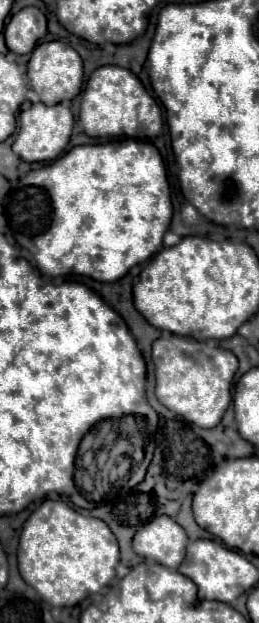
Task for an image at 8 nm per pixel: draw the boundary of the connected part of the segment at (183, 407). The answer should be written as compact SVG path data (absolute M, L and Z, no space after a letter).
M169 336L153 342L153 364L157 380L155 396L165 408L199 428L215 428L221 422L231 402L231 382L237 372L237 358L233 352L191 338Z

